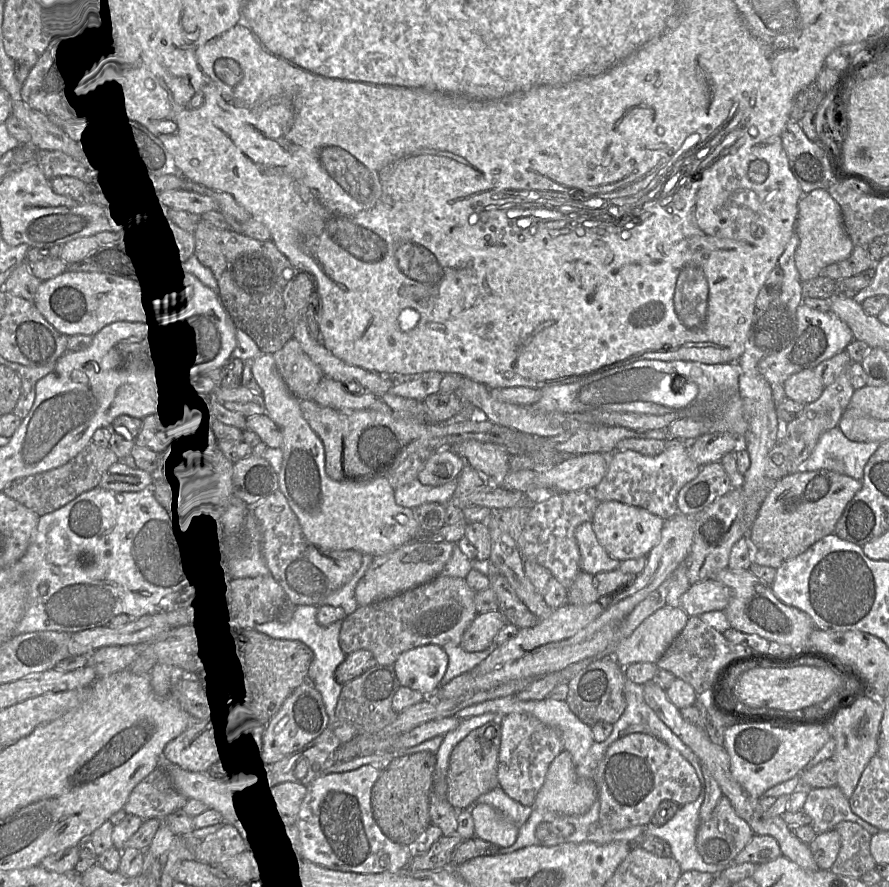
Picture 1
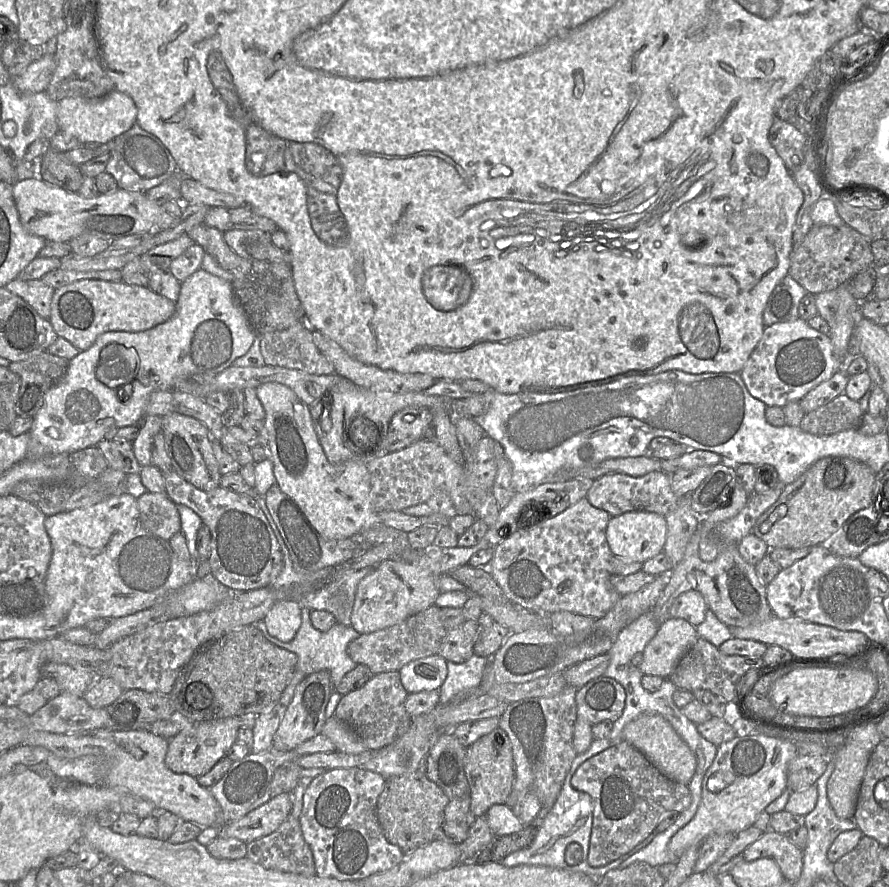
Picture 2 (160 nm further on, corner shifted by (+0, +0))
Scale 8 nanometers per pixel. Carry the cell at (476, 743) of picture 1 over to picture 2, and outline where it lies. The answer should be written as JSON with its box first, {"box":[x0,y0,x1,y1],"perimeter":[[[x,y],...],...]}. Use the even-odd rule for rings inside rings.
{"box":[465,728,515,818],"perimeter":[[[496,728],[466,748],[465,775],[470,788],[470,810],[476,818],[485,816],[495,804],[506,804],[515,779],[512,746],[506,733]]]}

